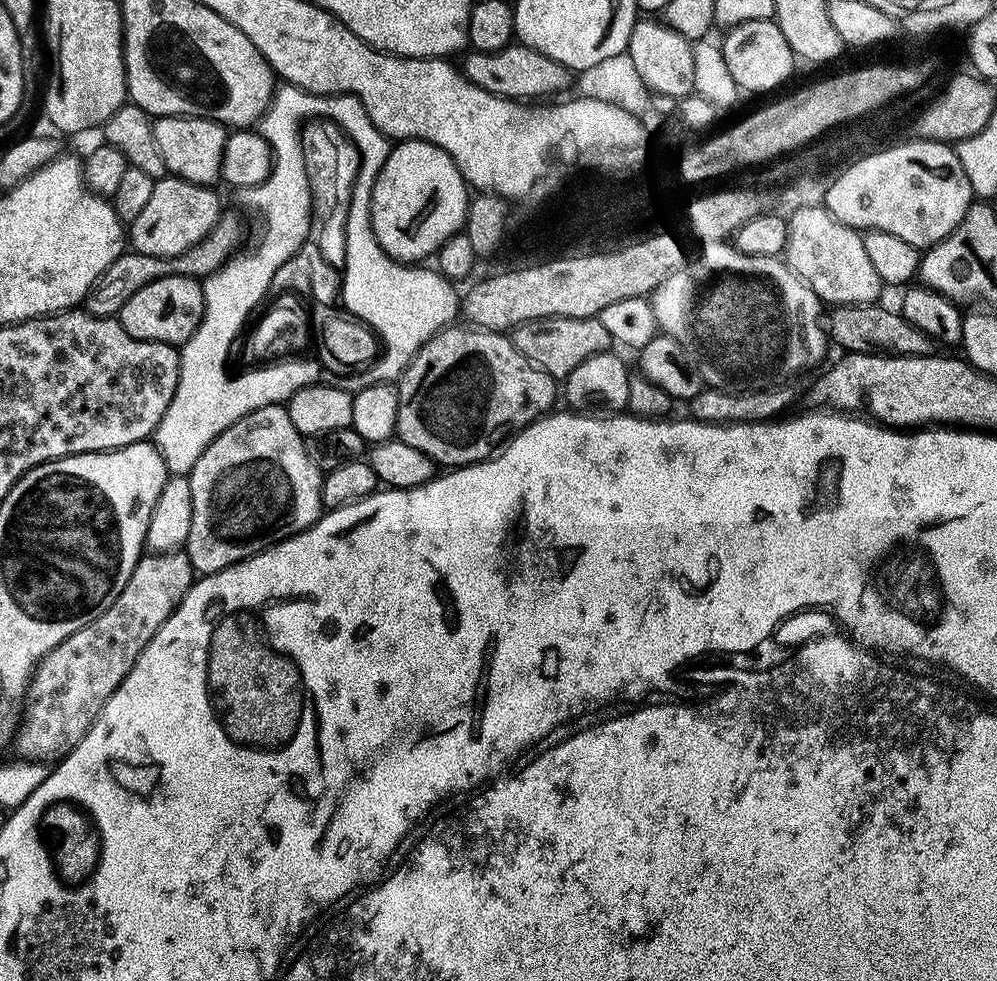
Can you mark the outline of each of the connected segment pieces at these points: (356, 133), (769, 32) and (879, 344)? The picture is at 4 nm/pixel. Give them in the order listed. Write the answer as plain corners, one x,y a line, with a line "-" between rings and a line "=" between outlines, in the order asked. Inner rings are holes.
291,86
277,87
271,104
265,110
262,119
259,121
258,130
266,138
266,142
270,142
270,146
274,147
274,140
278,144
280,140
280,150
284,146
288,146
290,150
290,138
298,136
298,124
302,120
302,116
308,116
310,110
316,114
328,114
334,116
336,120
340,120
344,126
348,126
348,130
352,132
352,136
358,140
358,144
362,146
364,156
358,164
364,167
364,176
376,176
380,172
380,168
386,162
390,151
389,137
384,136
374,126
374,122
370,122
370,118
366,114
366,110
362,106
362,102
358,102
352,96
315,96
313,92
303,92
301,88
=
775,19
762,22
742,22
737,28
727,29
722,49
726,67
740,90
768,92
784,84
792,76
792,67
798,64
786,34
776,25
=
883,303
837,304
826,312
826,331
829,341
845,353
879,352
893,356
930,356
934,342
922,330
918,330
899,311
883,308

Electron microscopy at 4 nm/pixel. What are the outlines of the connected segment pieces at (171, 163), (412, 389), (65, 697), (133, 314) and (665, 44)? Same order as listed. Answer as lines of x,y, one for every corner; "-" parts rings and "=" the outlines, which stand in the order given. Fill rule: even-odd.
157,116
152,129
154,142
158,142
158,150
171,175
209,186
221,179
222,154
229,134
225,125
216,120
208,120
205,116
=
449,326
440,329
435,336
430,337
425,344
418,350
418,354
410,362
410,366
404,371
399,378
398,387
395,389
397,394
397,422
395,435
406,446
414,446
414,450
422,450
431,458
437,466
443,466
445,469
463,468
466,464
477,464
479,460
487,460
493,455
505,442
512,439
516,433
524,428
528,428
535,420
541,416
549,415
553,411
556,396
558,400
558,380
557,377
546,374
538,366
534,366
525,356
518,354
518,350
512,344
511,339
502,332
487,332
484,328
474,328
463,326
456,328
=
183,551
141,556
130,582
111,606
94,622
58,642
36,665
30,699
14,736
16,756
25,761
56,762
76,748
193,583
194,569
=
163,276
138,290
130,297
118,319
126,334
139,340
162,342
173,346
181,346
196,333
196,327
204,317
204,286
194,276
=
656,18
637,19
628,39
626,53
634,60
635,69
642,78
649,93
660,96
683,98
694,89
693,41
688,40
678,30

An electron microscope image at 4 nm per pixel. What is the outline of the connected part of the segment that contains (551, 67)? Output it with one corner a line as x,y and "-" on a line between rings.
513,42
498,51
472,50
464,58
462,71
470,82
482,86
482,90
490,90
491,93
505,96
508,99
527,100
526,98
556,94
570,86
572,88
576,80
573,71
564,64
519,42

